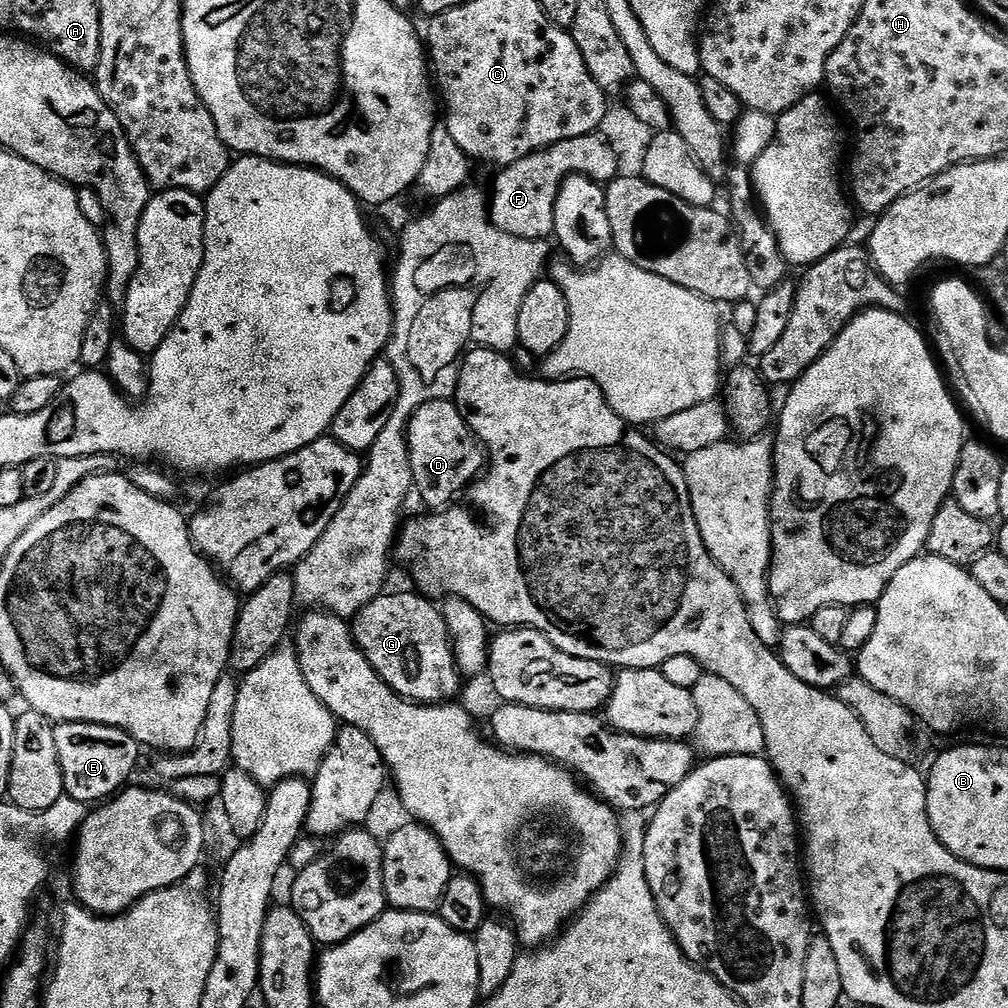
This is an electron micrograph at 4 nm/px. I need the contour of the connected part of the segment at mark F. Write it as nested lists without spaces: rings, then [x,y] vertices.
[[[599,131],[551,144],[495,173],[496,181],[490,191],[491,220],[498,230],[516,238],[548,240],[554,233],[554,202],[564,179],[589,176],[592,180],[609,182],[618,176],[618,162],[614,146]]]

